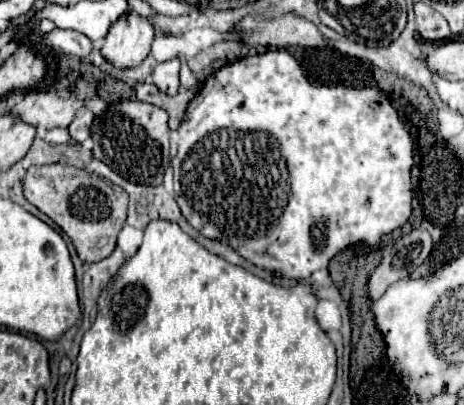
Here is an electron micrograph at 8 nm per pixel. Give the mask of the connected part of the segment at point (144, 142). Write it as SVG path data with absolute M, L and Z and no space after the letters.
M139 100L119 102L95 118L91 136L95 142L93 156L125 180L143 186L159 186L163 182L165 168L169 166L169 128L163 108Z

